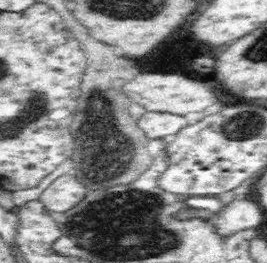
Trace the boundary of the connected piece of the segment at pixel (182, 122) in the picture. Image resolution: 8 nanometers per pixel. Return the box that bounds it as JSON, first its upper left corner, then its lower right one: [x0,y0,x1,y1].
[136,112,192,142]

